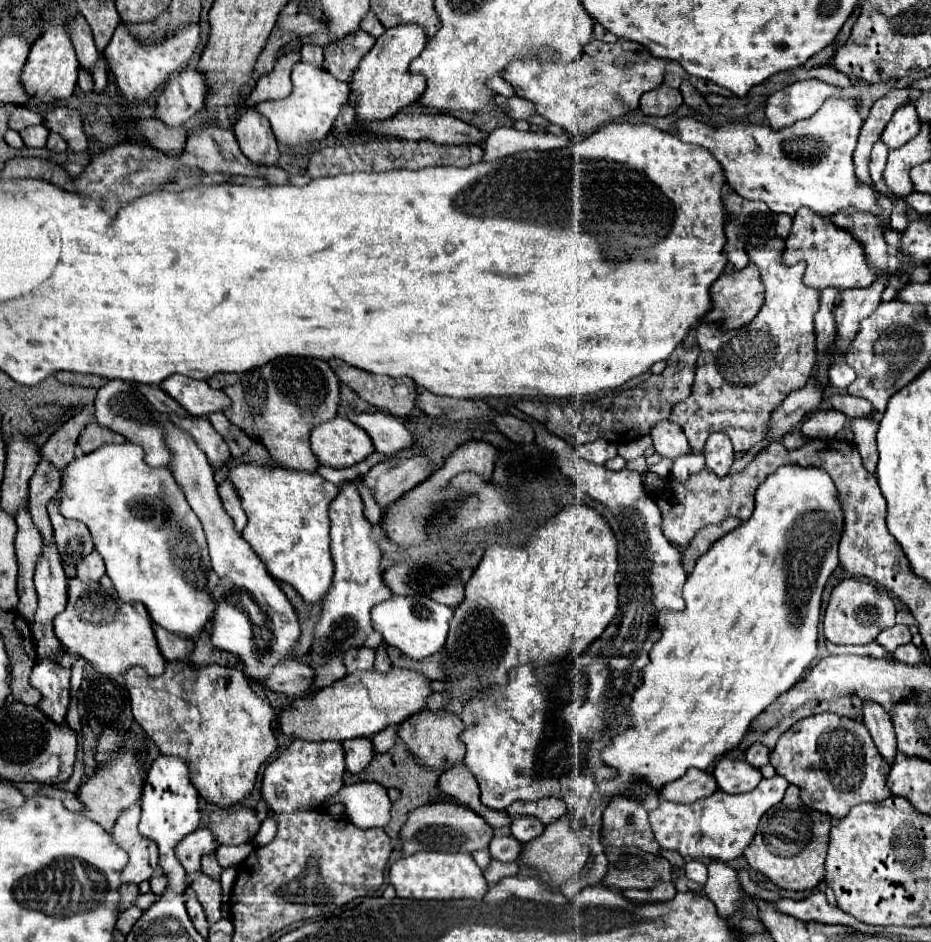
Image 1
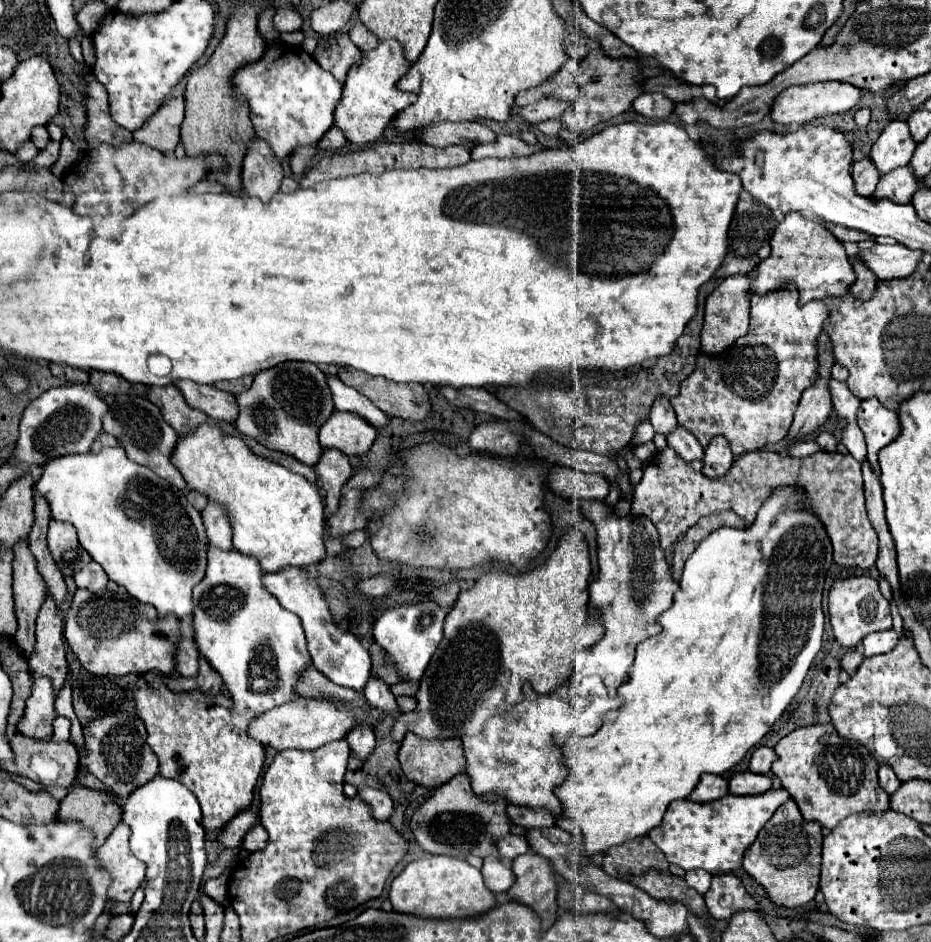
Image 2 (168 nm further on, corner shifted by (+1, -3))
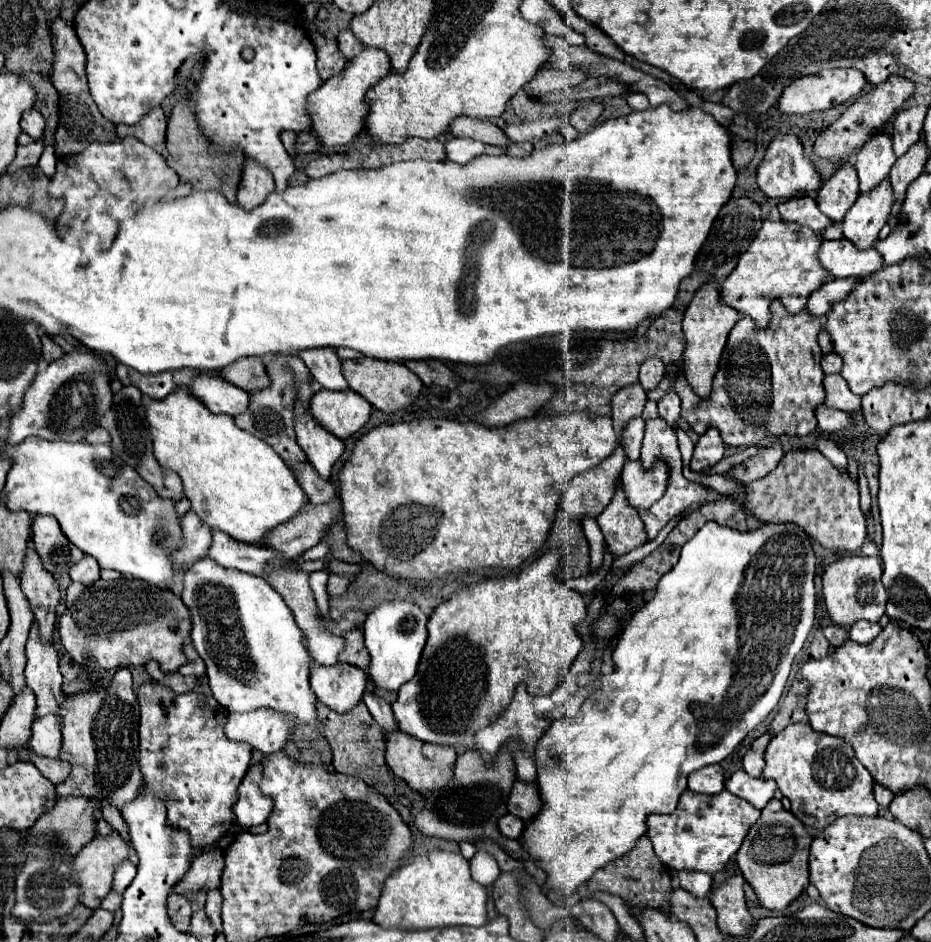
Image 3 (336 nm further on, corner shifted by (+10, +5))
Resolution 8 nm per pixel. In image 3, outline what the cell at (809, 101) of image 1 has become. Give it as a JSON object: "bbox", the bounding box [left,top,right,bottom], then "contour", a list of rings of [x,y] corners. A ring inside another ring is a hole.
{"bbox":[778,68,866,114],"contour":[[[836,68],[836,70],[822,70],[814,76],[802,76],[794,80],[790,86],[784,88],[780,100],[778,100],[778,110],[782,114],[812,114],[812,112],[824,112],[830,110],[838,104],[848,102],[850,98],[858,96],[866,88],[864,76],[852,68]]]}

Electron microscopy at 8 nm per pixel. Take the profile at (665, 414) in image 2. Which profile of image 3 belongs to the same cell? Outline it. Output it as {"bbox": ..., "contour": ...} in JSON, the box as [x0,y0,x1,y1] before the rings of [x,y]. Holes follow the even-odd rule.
{"bbox":[640,358,666,392],"contour":[[[648,358],[640,368],[640,384],[646,392],[658,388],[658,382],[666,374],[666,366],[658,358]]]}

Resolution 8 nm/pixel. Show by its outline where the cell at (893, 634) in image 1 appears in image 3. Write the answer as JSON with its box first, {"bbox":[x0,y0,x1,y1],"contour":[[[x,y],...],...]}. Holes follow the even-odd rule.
{"bbox":[848,620,882,644],"contour":[[[858,620],[856,624],[852,624],[852,628],[850,628],[848,634],[850,634],[850,640],[868,644],[868,642],[872,642],[878,636],[880,630],[882,630],[880,624],[868,624],[866,620]]]}

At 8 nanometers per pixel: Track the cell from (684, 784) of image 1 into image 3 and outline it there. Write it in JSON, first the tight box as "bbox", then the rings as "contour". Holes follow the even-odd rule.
{"bbox":[688,764,724,794],"contour":[[[716,764],[704,766],[688,776],[688,790],[698,794],[718,794],[724,790],[724,770]]]}

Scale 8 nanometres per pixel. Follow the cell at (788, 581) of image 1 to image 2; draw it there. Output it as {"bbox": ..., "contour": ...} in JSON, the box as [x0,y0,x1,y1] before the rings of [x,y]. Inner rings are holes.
{"bbox":[557,488,833,860],"contour":[[[777,488],[773,492],[773,496],[761,506],[755,522],[749,528],[743,528],[743,530],[721,528],[721,530],[711,532],[705,540],[701,540],[701,544],[695,548],[695,552],[691,554],[691,558],[687,560],[687,564],[683,568],[683,576],[679,580],[679,590],[675,592],[673,606],[657,618],[661,632],[657,636],[643,640],[637,646],[637,658],[631,668],[631,678],[629,678],[629,682],[625,682],[619,688],[621,706],[617,710],[611,710],[609,714],[605,714],[605,720],[595,734],[591,734],[587,738],[573,736],[563,746],[563,756],[567,760],[567,766],[571,768],[571,774],[557,788],[557,798],[561,800],[561,804],[565,804],[563,814],[581,828],[583,846],[585,846],[587,858],[590,860],[595,854],[603,854],[613,846],[647,836],[647,832],[651,832],[661,822],[663,814],[667,812],[667,806],[673,800],[683,800],[693,792],[701,774],[705,774],[705,772],[707,774],[723,774],[723,772],[731,770],[733,766],[737,766],[745,758],[745,754],[769,732],[773,722],[783,714],[783,710],[791,704],[791,700],[799,692],[799,688],[809,672],[811,662],[815,660],[817,652],[821,650],[823,628],[825,628],[821,592],[823,592],[825,572],[829,570],[829,566],[833,562],[833,558],[831,558],[833,548],[831,548],[825,528],[813,514],[809,514],[805,510],[797,510],[799,498],[803,498],[803,494],[799,494],[799,490]]]}

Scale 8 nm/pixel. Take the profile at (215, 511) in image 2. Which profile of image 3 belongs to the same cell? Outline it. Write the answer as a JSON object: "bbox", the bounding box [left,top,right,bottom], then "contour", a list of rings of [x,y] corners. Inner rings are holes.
{"bbox":[176,510,212,570],"contour":[[[190,510],[182,516],[182,532],[184,532],[184,548],[176,552],[176,568],[186,570],[186,566],[208,554],[212,544],[212,528],[200,520],[200,516]]]}

